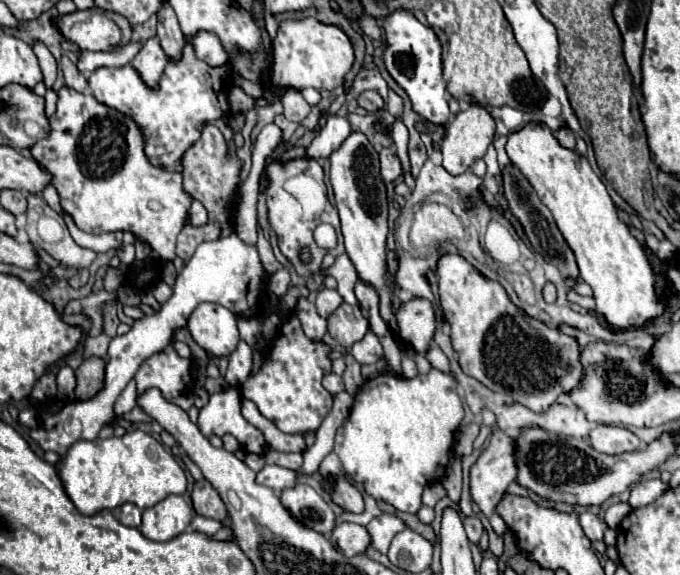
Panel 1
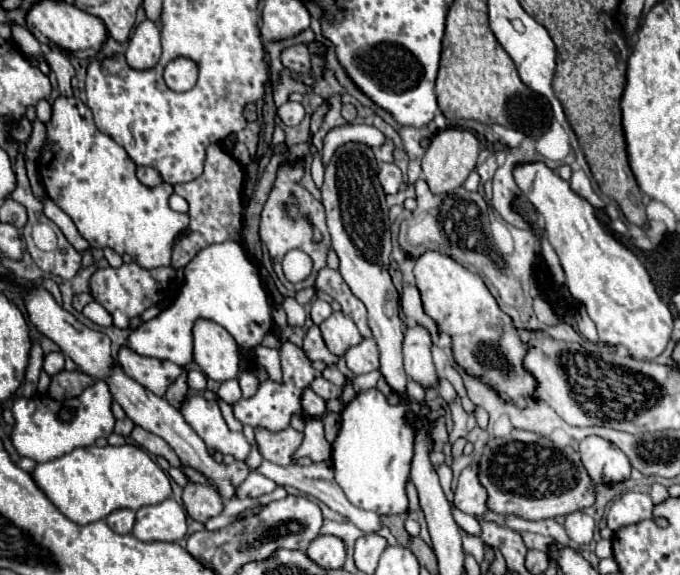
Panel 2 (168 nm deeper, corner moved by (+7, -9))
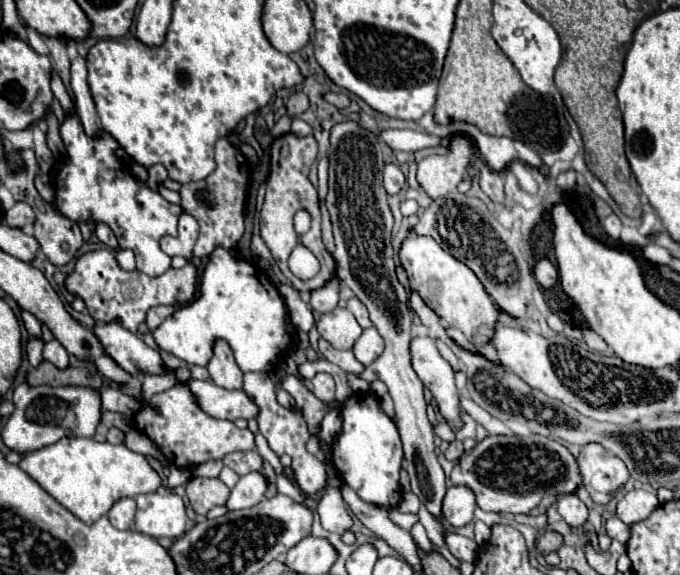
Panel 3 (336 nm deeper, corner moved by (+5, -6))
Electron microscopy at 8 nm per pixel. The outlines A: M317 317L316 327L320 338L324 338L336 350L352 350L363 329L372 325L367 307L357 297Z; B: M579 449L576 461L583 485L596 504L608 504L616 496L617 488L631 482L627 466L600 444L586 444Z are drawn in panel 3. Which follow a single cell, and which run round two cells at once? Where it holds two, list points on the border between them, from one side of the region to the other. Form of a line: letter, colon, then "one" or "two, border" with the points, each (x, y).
A: two, border (345, 305), (354, 317), (362, 329)
B: one

